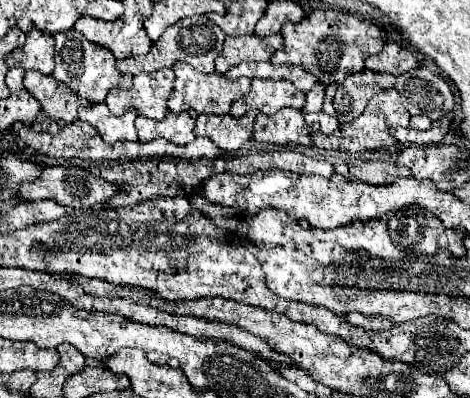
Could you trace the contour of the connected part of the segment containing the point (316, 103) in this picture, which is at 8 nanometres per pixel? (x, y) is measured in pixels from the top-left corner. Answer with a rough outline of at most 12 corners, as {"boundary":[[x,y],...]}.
{"boundary":[[315,84],[307,92],[307,104],[303,114],[321,112],[325,88]]}

